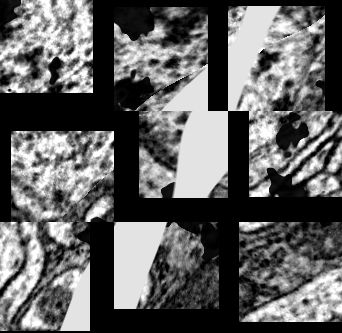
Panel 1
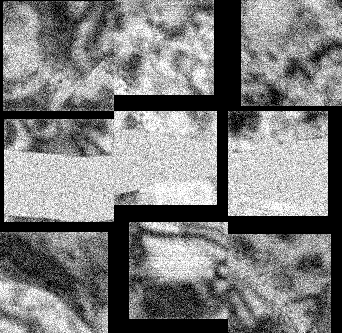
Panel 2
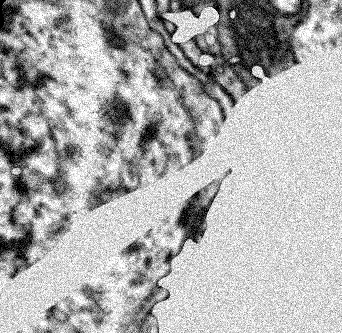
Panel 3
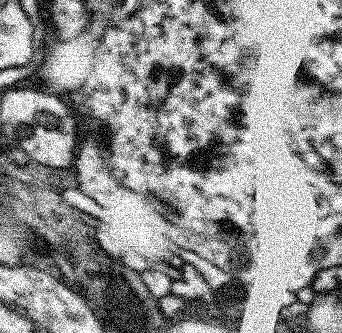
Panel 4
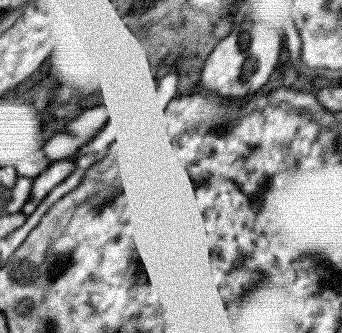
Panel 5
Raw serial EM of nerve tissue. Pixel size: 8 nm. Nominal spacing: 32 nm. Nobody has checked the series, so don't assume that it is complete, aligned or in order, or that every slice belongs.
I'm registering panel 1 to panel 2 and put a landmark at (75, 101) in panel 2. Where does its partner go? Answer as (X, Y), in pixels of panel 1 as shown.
(66, 243)

